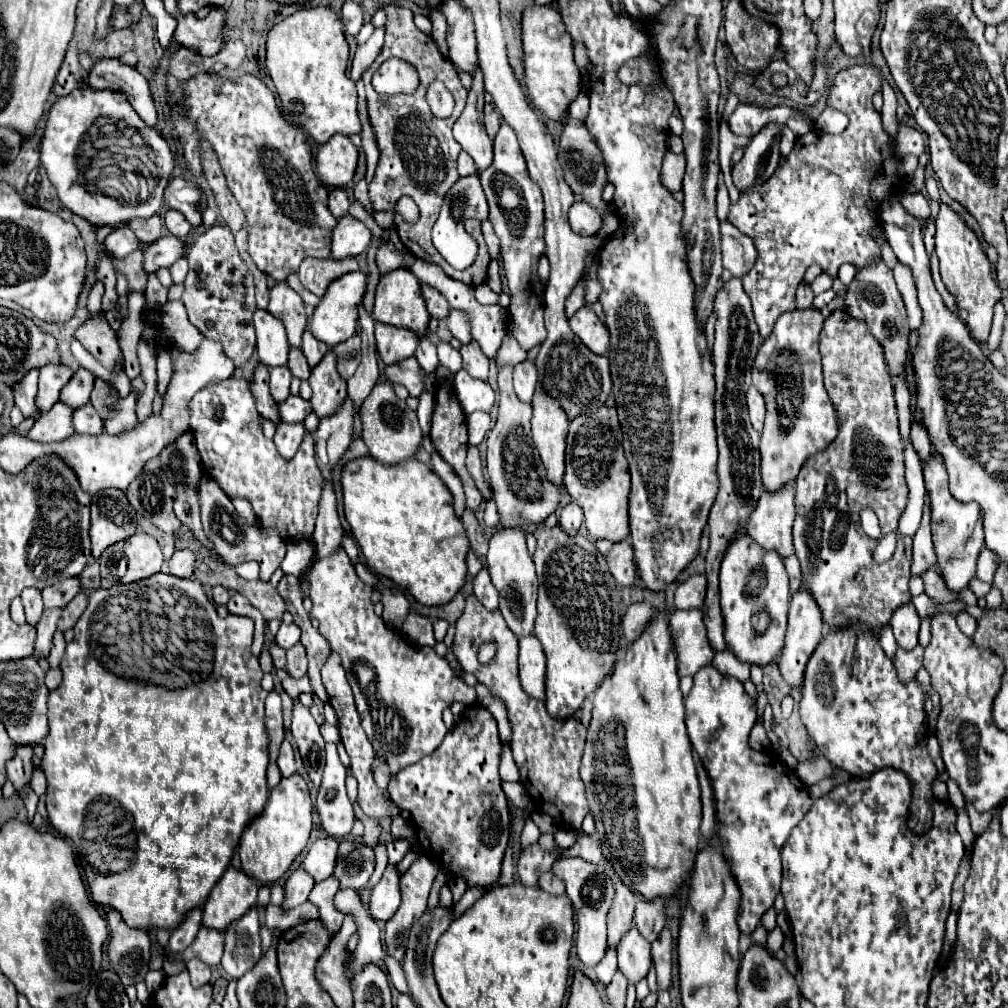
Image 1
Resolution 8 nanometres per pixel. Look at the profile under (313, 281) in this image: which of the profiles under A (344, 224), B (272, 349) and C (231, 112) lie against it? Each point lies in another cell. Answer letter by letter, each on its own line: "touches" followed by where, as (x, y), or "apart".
A: touches (343, 258)
B: apart
C: touches (313, 257)

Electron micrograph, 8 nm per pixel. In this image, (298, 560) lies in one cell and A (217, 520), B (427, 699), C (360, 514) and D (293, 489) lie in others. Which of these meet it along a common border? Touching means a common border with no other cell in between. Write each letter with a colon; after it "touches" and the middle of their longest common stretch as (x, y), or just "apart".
A: touches (285, 554)
B: touches (310, 567)
C: apart
D: touches (298, 537)

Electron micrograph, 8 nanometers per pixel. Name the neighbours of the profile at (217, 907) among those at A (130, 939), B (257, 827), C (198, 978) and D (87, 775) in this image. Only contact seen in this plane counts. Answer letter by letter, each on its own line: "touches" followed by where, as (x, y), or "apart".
A: apart
B: touches (249, 876)
C: apart
D: touches (214, 885)

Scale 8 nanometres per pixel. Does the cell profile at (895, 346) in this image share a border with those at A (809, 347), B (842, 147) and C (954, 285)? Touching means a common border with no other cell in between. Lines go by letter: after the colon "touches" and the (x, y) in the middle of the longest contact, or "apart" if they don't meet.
A: apart
B: touches (869, 263)
C: apart

